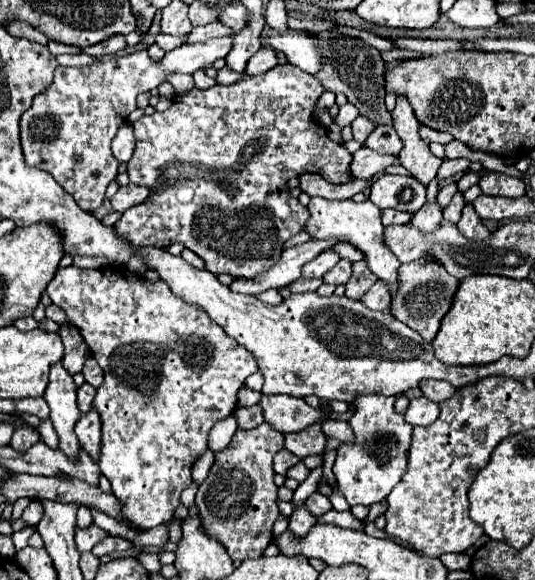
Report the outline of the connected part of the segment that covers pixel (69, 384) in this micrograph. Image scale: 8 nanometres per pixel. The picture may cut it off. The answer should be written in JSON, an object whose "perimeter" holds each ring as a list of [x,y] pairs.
{"perimeter":[[[62,361],[50,367],[50,383],[44,393],[50,407],[50,421],[60,439],[60,449],[72,461],[78,461],[80,443],[74,435],[74,427],[80,419],[80,409],[76,405],[76,383],[72,375],[64,369]]]}

